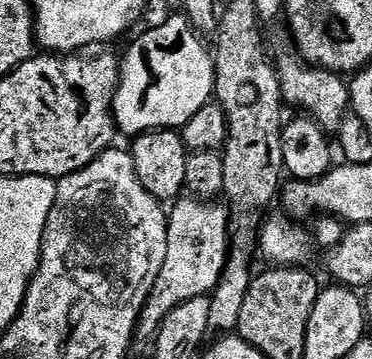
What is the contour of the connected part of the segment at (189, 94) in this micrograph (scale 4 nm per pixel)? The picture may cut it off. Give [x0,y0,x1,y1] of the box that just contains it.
[113,16,215,139]

